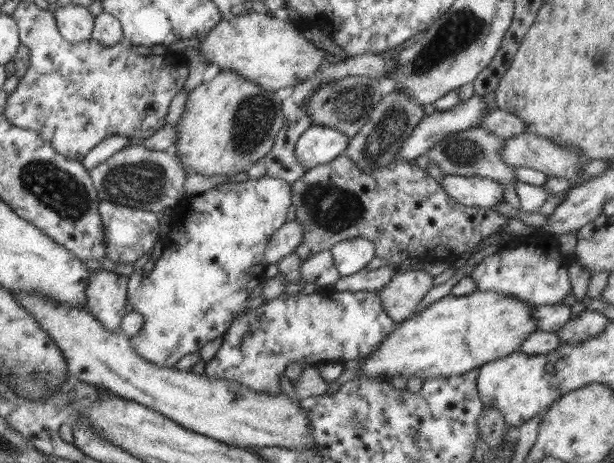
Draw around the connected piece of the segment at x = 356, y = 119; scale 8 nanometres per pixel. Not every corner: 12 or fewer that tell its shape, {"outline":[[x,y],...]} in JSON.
{"outline":[[348,75],[308,99],[313,124],[347,137],[369,123],[379,80]]}

